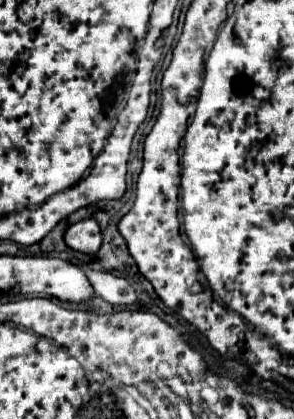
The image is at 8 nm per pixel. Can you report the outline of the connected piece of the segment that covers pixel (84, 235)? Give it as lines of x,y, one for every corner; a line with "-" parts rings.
84,219
70,225
64,233
64,241
70,249
80,253
96,253
102,245
102,233
96,219

